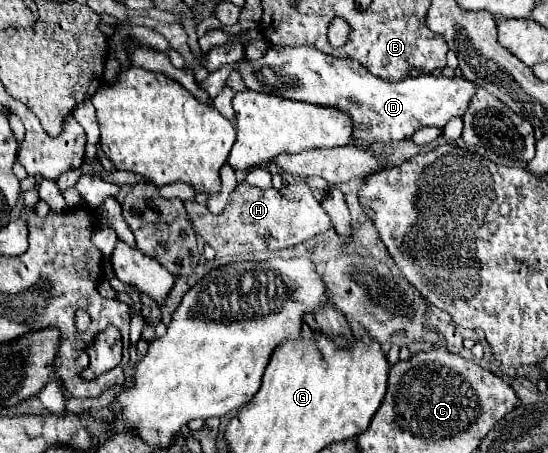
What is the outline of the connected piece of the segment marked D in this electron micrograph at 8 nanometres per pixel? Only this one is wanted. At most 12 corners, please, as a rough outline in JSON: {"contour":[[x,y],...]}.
{"contour":[[269,47],[249,91],[329,105],[355,139],[399,141],[463,115],[473,83],[389,83],[353,59]]}

